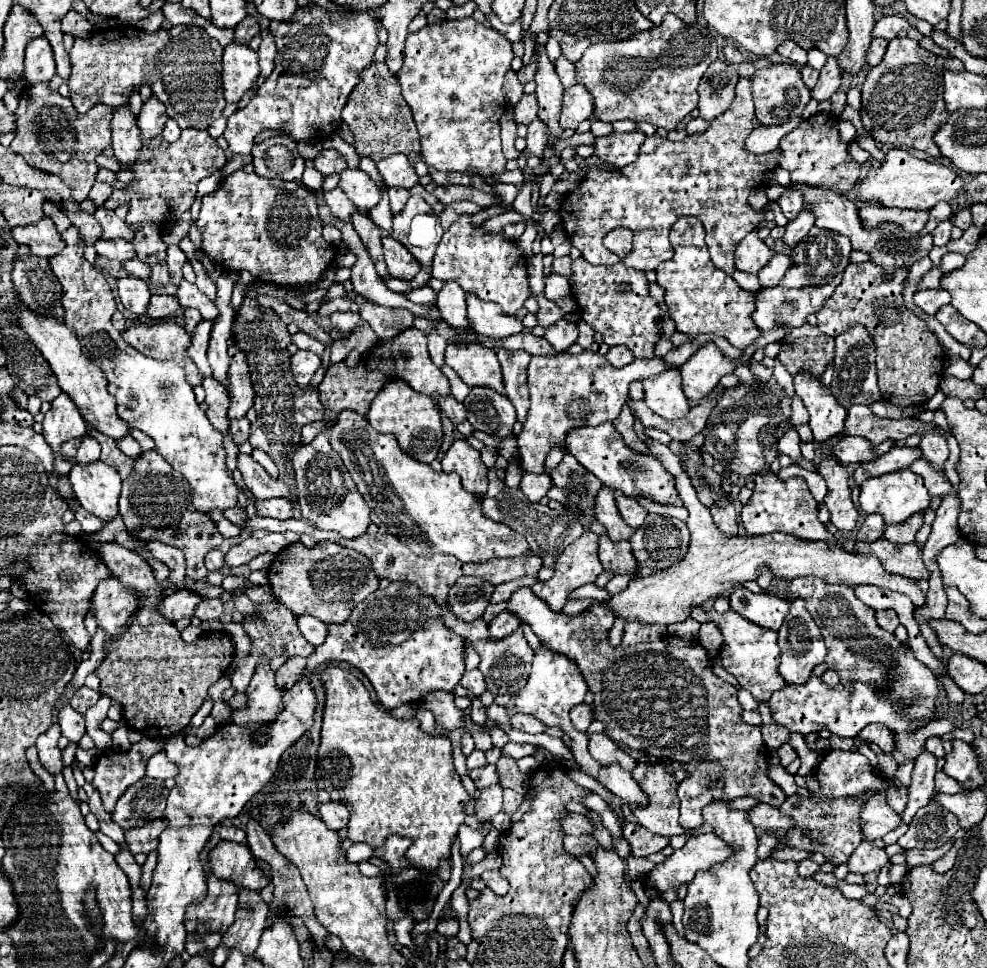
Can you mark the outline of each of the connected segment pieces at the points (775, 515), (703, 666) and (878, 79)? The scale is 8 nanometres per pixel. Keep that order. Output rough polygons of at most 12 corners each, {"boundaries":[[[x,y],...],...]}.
{"boundaries":[[[762,472],[740,512],[748,536],[836,544],[804,478]],[[606,604],[508,612],[578,664],[606,736],[682,764],[680,824],[786,800],[698,640],[612,648]],[[890,40],[862,84],[874,140],[938,158],[946,70],[916,40]]]}

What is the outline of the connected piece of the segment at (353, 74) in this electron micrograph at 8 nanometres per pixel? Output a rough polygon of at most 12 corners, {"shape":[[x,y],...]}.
{"shape":[[308,2],[224,138],[328,138],[374,62],[374,16]]}

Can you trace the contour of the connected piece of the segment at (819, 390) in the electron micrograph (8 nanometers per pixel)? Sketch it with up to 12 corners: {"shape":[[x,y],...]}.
{"shape":[[808,372],[794,374],[816,442],[842,432],[846,410]]}

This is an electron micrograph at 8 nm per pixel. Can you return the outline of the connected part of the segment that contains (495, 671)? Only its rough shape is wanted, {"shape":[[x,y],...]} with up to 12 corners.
{"shape":[[522,628],[478,640],[492,694],[516,694],[528,680],[532,648]]}

